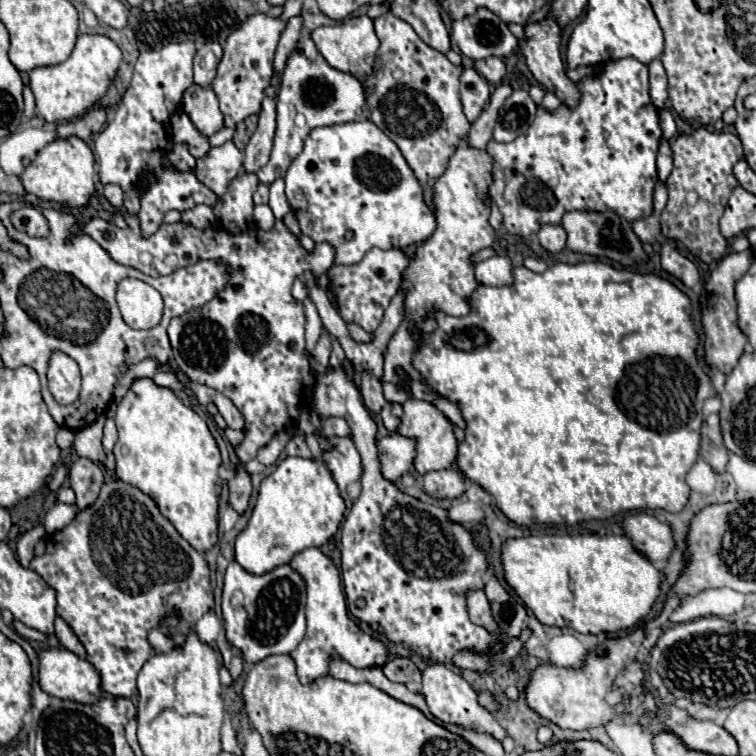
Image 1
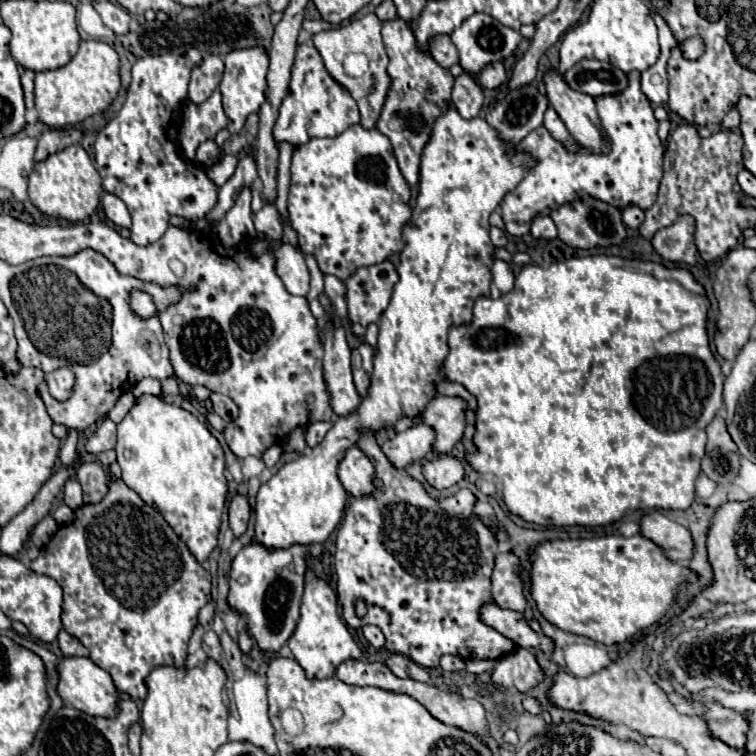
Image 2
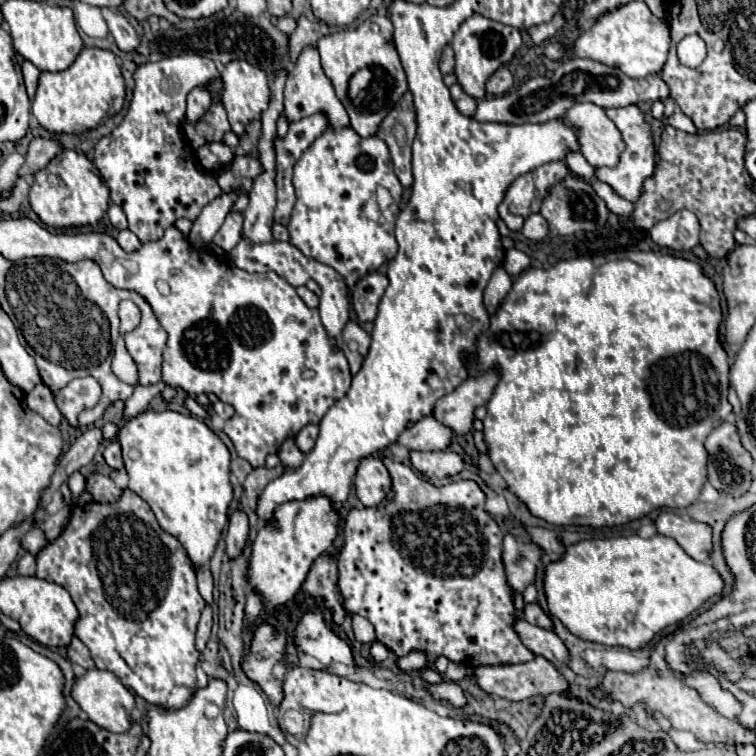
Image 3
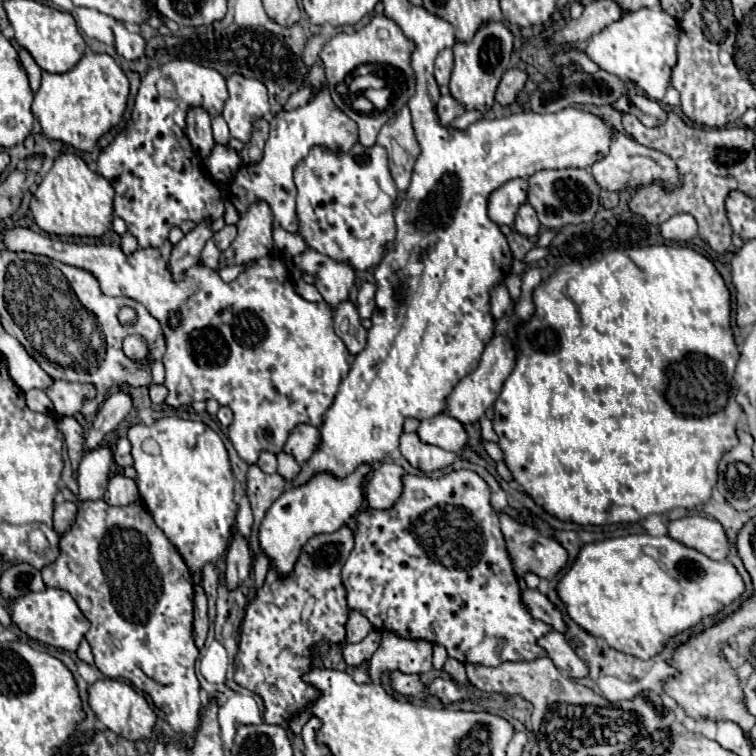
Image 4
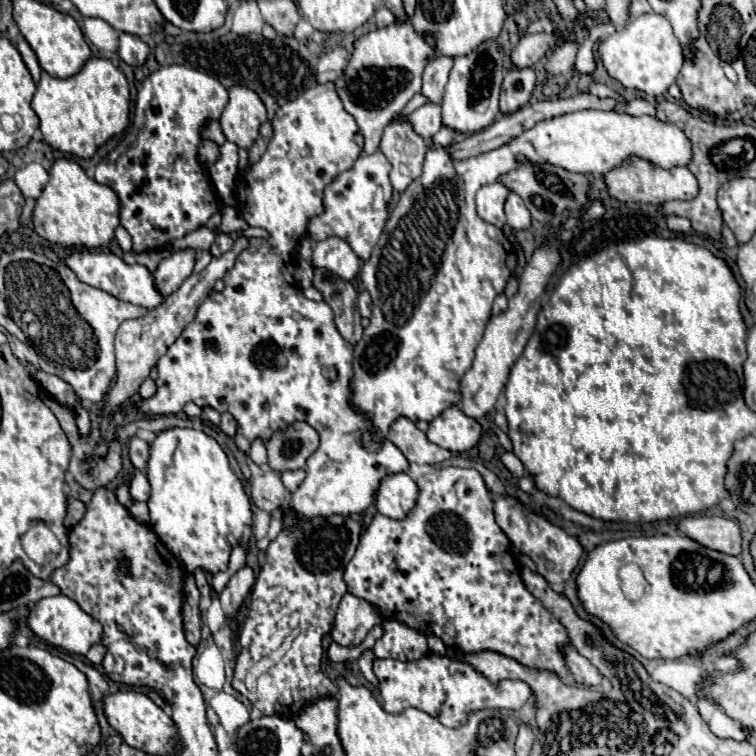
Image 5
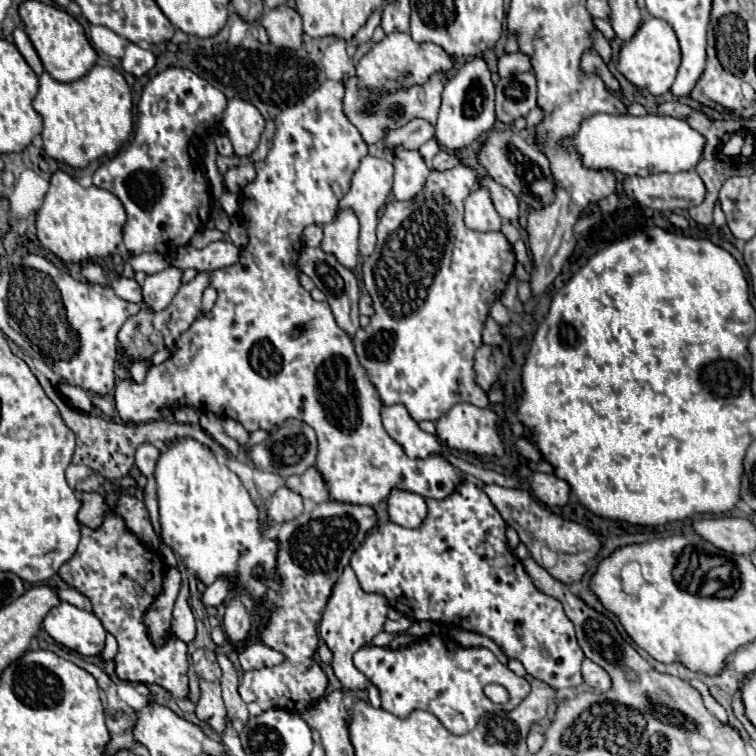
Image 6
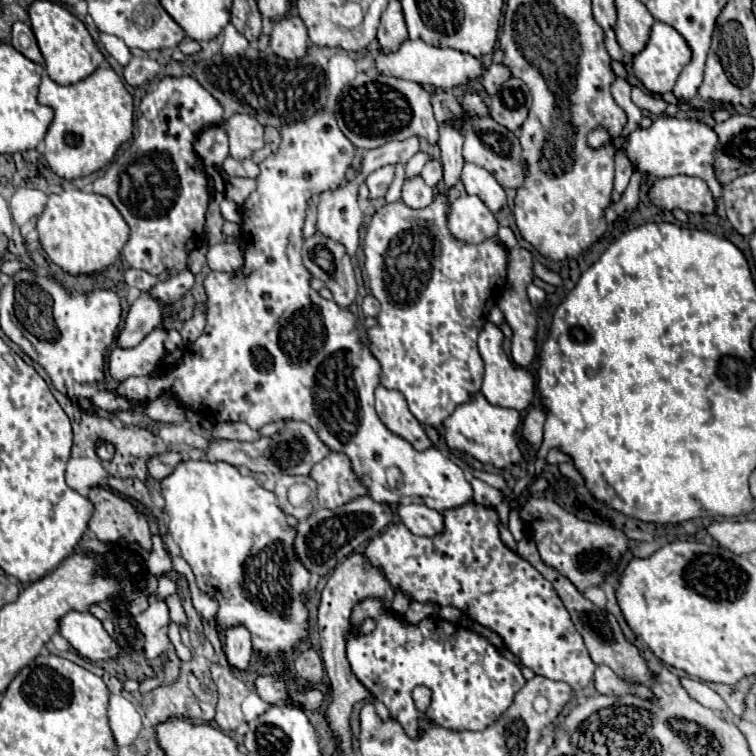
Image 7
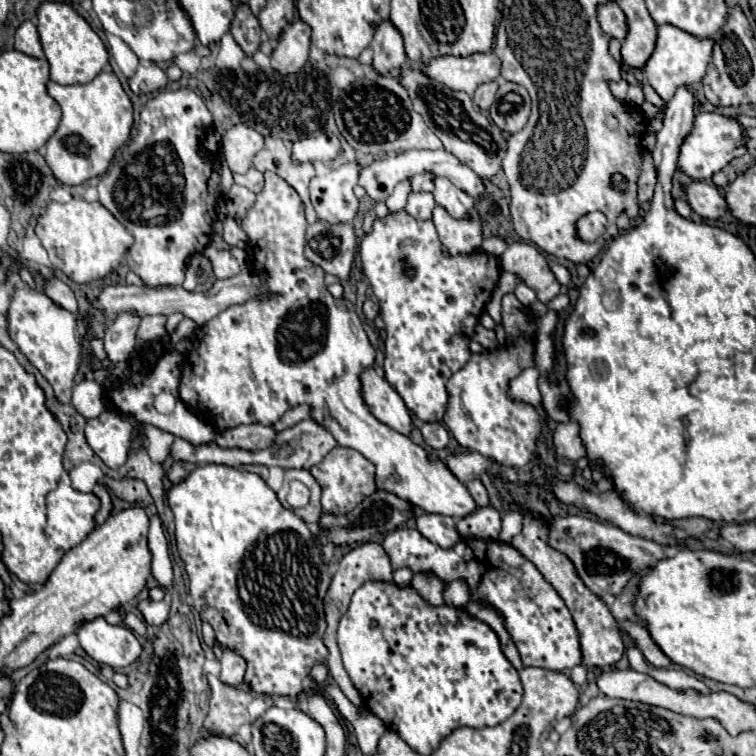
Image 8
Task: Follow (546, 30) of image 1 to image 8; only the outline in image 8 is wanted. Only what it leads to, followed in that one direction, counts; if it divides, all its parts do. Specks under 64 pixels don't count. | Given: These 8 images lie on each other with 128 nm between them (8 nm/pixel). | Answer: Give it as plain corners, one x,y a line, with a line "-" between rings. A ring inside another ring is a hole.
692,182
684,186
684,196
690,208
706,220
716,220
726,212
726,200
718,194
714,184

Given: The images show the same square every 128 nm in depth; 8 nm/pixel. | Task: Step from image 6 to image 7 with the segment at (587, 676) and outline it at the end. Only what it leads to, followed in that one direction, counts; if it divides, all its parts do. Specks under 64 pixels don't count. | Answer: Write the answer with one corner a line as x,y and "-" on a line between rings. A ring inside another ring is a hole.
596,666
596,672
594,672
594,686
600,694
606,694
606,696
626,696
626,694
636,694
636,696
642,696
642,698
650,698
650,690
646,690
644,686
638,686
638,684
628,684
624,682
622,678
618,678
608,666

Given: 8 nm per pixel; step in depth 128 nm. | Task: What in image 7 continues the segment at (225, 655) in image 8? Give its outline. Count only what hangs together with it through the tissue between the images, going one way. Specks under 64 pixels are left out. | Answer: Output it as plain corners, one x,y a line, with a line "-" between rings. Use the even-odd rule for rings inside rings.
236,624
236,628
228,628
226,632
226,642
224,642
224,652
226,658
232,666
236,668
246,668
250,658
252,658
252,634
244,624

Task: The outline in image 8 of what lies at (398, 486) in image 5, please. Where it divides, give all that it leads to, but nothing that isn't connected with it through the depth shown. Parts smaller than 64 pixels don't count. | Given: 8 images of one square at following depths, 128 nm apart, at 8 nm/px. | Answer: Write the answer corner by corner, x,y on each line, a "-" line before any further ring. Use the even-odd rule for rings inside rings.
442,514
416,516
416,530
424,538
428,538
430,542
434,542
442,548
450,548
458,542
456,524
454,524
454,518
450,518
450,516
442,516

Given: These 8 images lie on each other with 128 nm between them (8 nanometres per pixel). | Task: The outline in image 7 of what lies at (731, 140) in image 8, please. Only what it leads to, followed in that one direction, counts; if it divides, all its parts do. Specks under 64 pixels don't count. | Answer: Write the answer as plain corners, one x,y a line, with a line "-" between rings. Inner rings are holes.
658,116
652,120
652,124
648,128
638,126
636,130
632,130
628,136
610,136
610,132
606,128
594,128
588,134
588,146
594,150
600,150
604,146
612,146
616,152
624,150
624,154
628,156
630,164
640,170
642,174
648,176
676,176
676,174
688,174
688,176
698,176
702,180
706,180
706,184
710,186
710,192
714,196
714,200
718,200
722,196
722,186
714,176
712,170
712,162
714,162
714,148
716,148
718,136
714,134
712,128
700,124
698,120
680,120
674,116

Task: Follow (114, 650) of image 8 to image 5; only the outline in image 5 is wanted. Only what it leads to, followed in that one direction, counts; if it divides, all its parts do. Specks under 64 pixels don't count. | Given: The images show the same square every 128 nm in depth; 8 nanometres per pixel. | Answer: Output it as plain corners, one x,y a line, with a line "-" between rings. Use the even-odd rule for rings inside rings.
64,594
48,596
48,598
42,598
36,604
28,606
26,624
36,636
44,638
48,644
60,646
72,654
82,654
82,656
88,652
88,648
92,644
98,644
100,636
102,636
100,622
94,620
90,614
86,614
72,598
68,598

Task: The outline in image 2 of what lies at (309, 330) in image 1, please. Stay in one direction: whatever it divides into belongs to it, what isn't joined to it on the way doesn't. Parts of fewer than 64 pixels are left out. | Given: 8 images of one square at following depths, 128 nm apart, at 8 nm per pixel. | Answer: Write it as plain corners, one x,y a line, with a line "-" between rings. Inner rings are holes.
306,256
306,264
308,264
308,268
310,268
310,290
306,299
310,302
317,299
319,294
324,291
324,280
323,273
320,271
320,268
316,266
314,256

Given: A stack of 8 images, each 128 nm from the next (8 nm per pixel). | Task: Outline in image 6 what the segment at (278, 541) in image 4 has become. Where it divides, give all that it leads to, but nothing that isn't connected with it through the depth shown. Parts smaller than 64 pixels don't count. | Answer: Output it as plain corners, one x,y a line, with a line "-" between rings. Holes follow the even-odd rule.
326,80
320,88
316,88
316,92
312,92
312,96
304,98
300,104
294,104
292,108
286,108
284,112
280,112
280,116
276,116
276,134
274,134
274,140
272,140
272,148
268,152
268,158
264,162
256,162
256,178
246,186
242,188
242,194
240,194
240,210
242,210
242,218
244,218
244,224
246,224
246,230
248,230
248,246
240,252
240,260
228,268
220,268
220,270
214,270
212,274
212,284
214,288
218,290
218,300
214,304
214,308
202,316
198,316
198,320
190,326
188,332
182,334
180,340
174,342
174,350
170,354
170,358
166,358
160,366
152,366
148,370
148,376
144,380
144,384
136,384
134,380
120,380
118,386
116,386
116,408
118,408
118,416
124,420
124,422
150,422
150,420
160,420
160,412
164,412
166,408
168,410
178,410
180,406
194,406
198,410
206,410
206,412
212,412
216,414
218,418
234,418
238,420
248,432
254,432
254,430
266,430
270,432
272,428
284,424
288,418
296,418
296,420
304,420
306,424
310,424
314,430
316,430
316,436
318,440
318,453
316,456
316,470
322,474
326,486
328,486
328,492
330,492
330,500
336,500
336,502
344,502
344,504
368,504
368,506
374,506
382,500
386,500
386,496
390,494
392,488
402,488
402,490
410,490
410,492
416,492
420,496
426,496
426,498
444,498
448,496
454,486
464,478
464,474
460,476
458,468
454,468
444,456
430,456
426,460
412,460
404,454
404,450
400,448
400,444
396,444
384,430
382,426
382,418
380,418
380,398
376,394
376,388
370,384
370,380
366,378
366,372
364,368
358,364
358,358
356,358
356,352
354,352
354,344
350,340
348,334
344,334
334,316
332,316
332,310
328,306
328,302
314,302
310,298
310,294
300,286
298,282
298,268
296,268
296,260
298,260
298,254
302,248
302,230
310,224
326,224
334,218
336,214
336,208
338,208
338,202
340,198
348,192
350,188
350,178
354,174
354,170
358,168
360,164
360,158
364,158
368,154
368,144
364,144
358,128
348,122
344,116
344,84
342,82
334,82
334,80

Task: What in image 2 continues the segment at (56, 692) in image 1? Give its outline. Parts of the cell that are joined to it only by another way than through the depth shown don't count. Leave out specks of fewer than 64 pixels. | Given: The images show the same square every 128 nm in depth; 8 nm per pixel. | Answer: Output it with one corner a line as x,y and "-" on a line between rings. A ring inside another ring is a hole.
64,656
56,664
58,672
58,686
56,692
60,694
62,700
66,700
70,706
90,714
90,716
114,716
116,714
116,694
114,694
114,684
112,678
106,670
96,666
90,658
74,658
74,656

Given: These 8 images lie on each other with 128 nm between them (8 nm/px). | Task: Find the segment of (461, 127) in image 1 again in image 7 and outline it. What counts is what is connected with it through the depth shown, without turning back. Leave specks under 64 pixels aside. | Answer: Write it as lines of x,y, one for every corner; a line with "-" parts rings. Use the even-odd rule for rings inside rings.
412,176
412,178
404,180
402,200
406,206
424,208
432,202
432,196
434,196
434,190
428,184
424,184
422,176

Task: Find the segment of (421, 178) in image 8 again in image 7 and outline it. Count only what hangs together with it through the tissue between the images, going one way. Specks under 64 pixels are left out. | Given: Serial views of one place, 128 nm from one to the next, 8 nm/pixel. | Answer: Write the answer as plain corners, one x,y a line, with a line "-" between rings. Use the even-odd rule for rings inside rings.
430,160
430,162
426,162
426,166
424,166
424,170
420,172
420,176
426,180
426,184
428,186
438,186
440,184
440,180
442,180
442,164
440,164
440,160

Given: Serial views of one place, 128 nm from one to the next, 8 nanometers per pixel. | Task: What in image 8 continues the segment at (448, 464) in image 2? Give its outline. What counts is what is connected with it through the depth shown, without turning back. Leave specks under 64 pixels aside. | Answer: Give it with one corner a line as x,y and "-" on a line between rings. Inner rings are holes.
368,368
362,374
362,394
370,412
380,422
404,436
410,436
414,424
402,396
382,376
378,376
374,368

